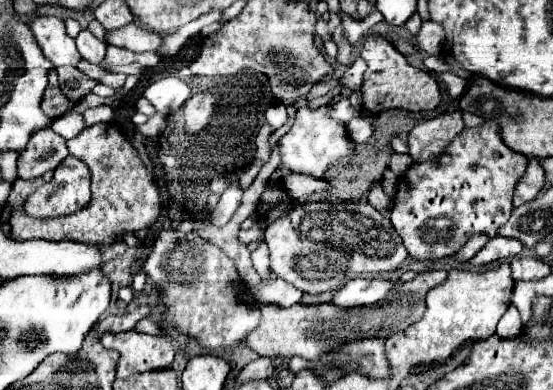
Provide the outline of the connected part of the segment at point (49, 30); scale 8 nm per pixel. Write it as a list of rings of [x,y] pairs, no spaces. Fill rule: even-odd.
[[[41,16],[35,18],[29,26],[45,58],[51,60],[53,66],[65,66],[65,64],[75,66],[79,62],[81,56],[75,48],[75,40],[65,32],[65,26],[59,18]]]

